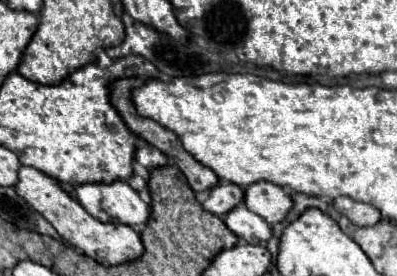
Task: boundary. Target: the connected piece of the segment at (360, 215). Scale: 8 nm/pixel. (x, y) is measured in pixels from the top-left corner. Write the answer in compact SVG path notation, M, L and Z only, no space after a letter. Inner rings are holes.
M338 196L334 200L334 208L342 216L350 218L350 222L356 224L356 226L374 226L376 222L380 222L380 212L374 206L362 204L362 202L354 202L348 196Z

